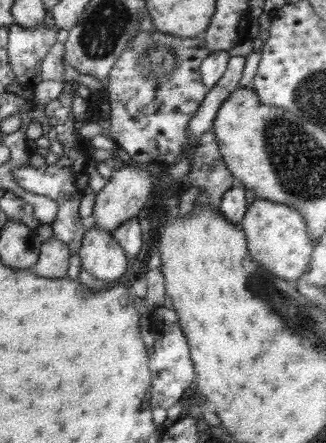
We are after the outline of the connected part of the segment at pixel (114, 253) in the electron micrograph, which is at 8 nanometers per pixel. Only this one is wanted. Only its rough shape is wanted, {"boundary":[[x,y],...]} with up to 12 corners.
{"boundary":[[87,230],[82,269],[112,285],[130,258],[115,234]]}

